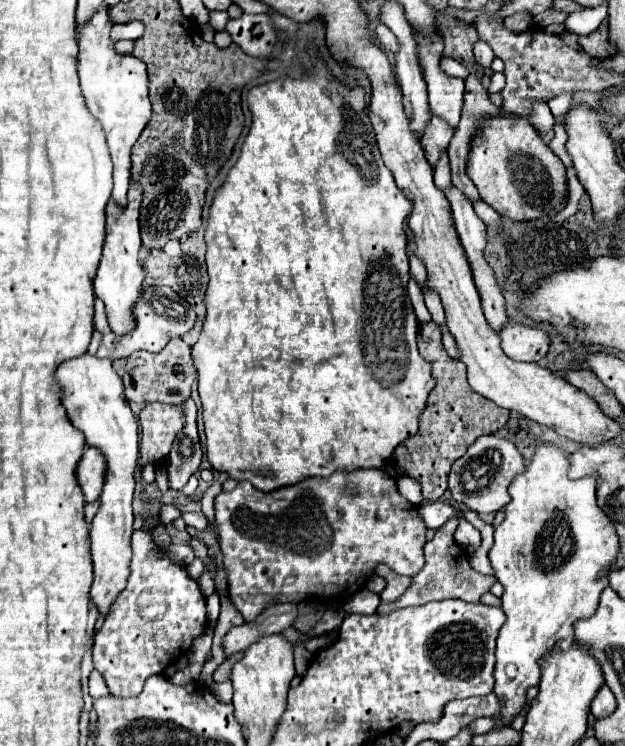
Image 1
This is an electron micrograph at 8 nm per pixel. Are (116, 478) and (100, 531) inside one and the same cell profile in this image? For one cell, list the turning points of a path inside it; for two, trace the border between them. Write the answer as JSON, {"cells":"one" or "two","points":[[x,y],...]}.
{"cells":"one","points":[[109,505]]}

